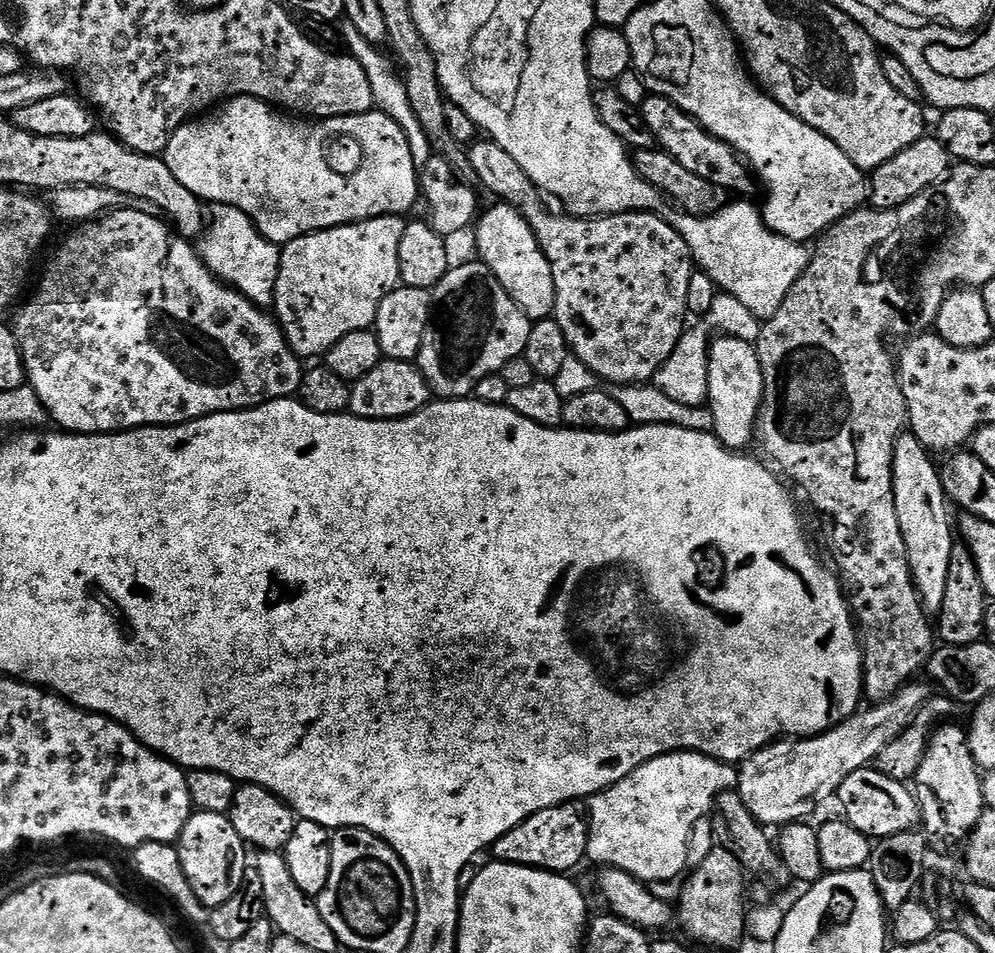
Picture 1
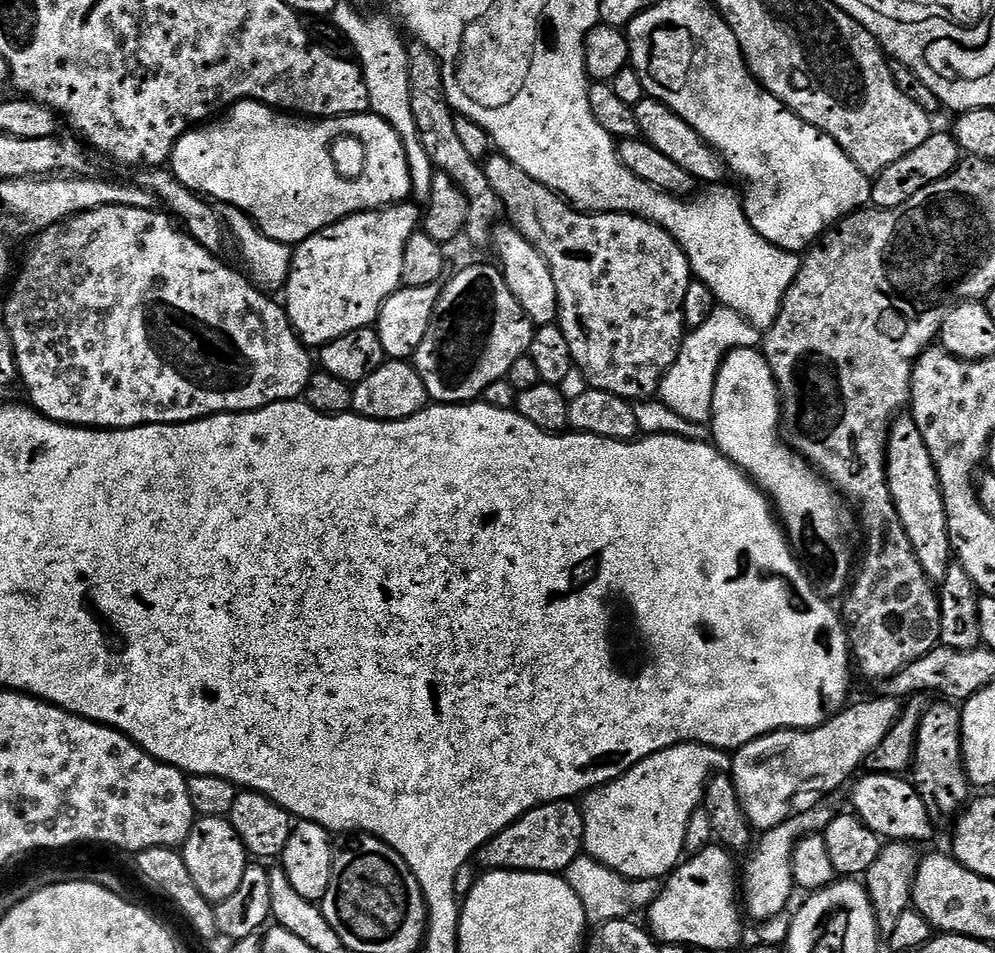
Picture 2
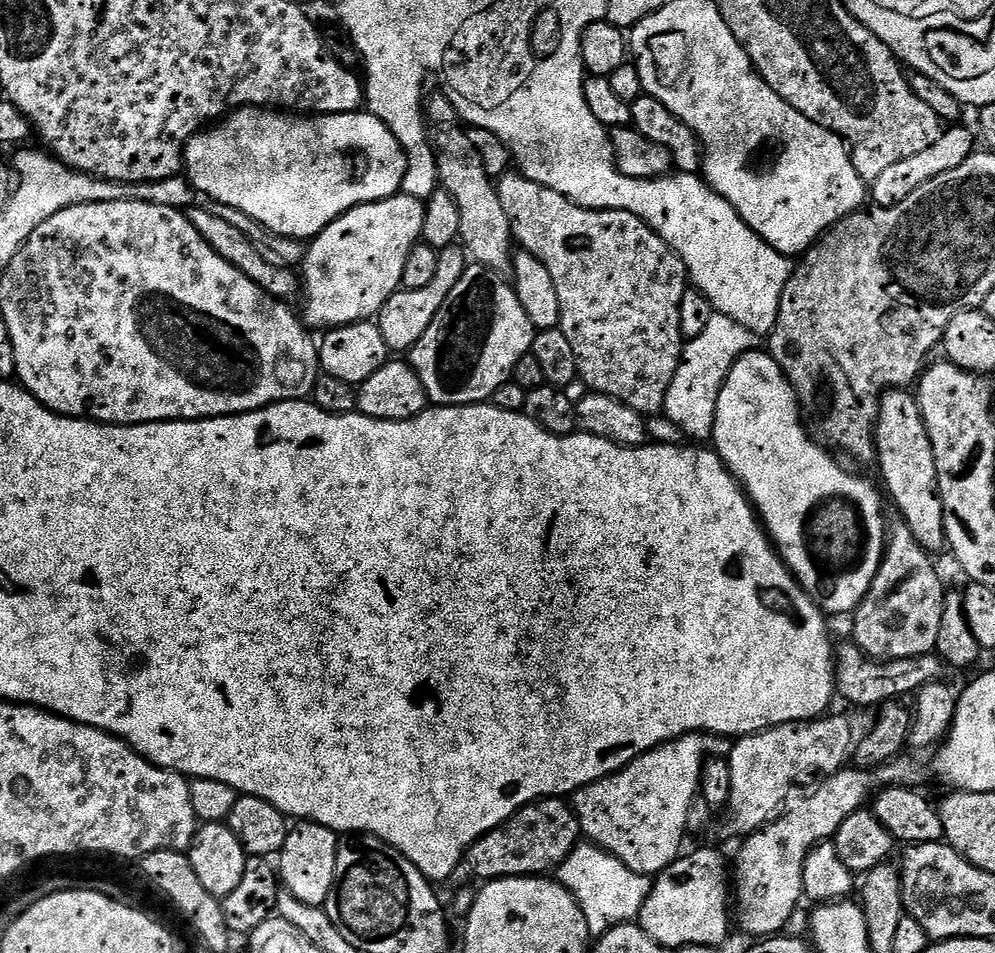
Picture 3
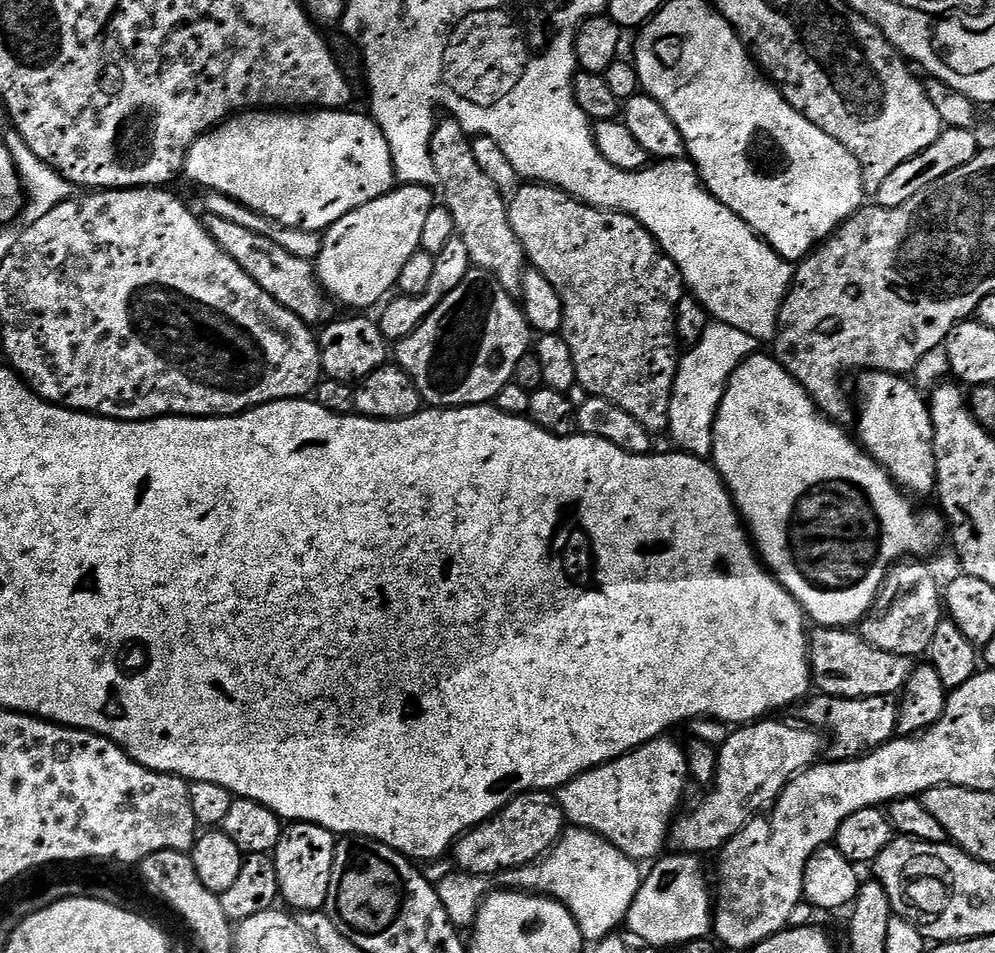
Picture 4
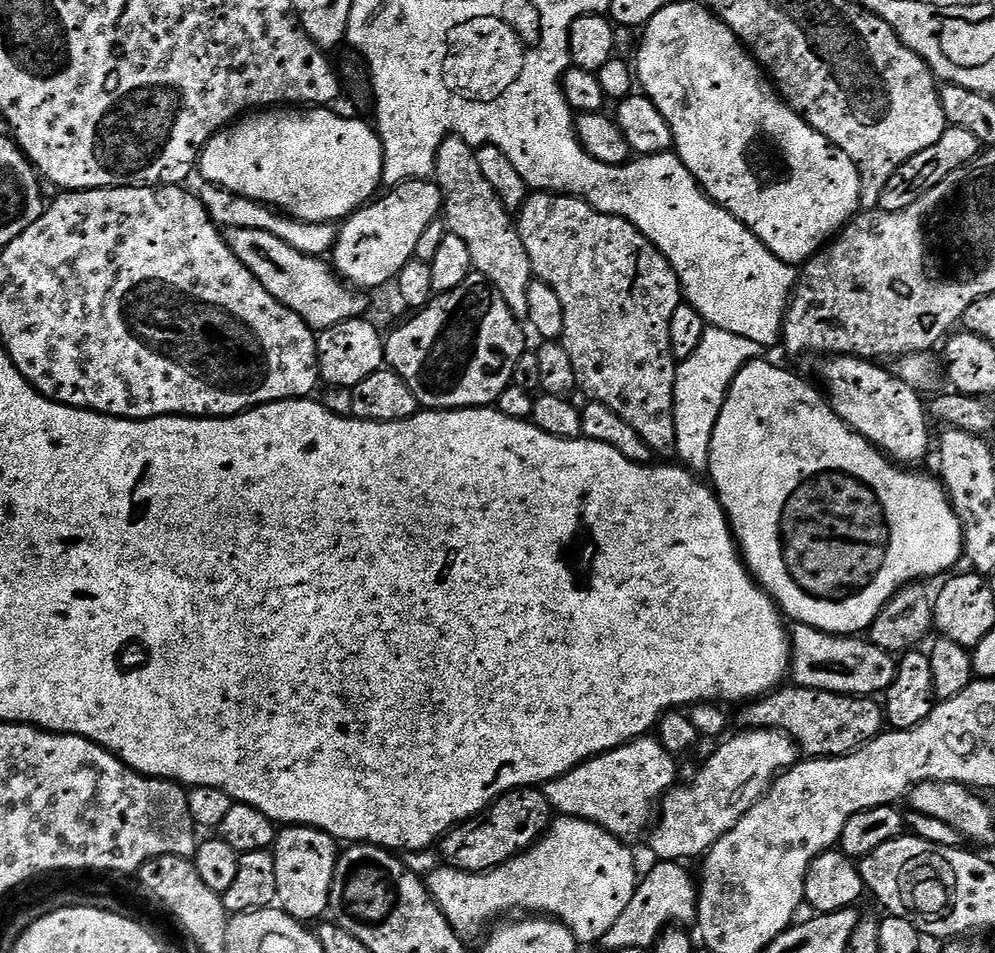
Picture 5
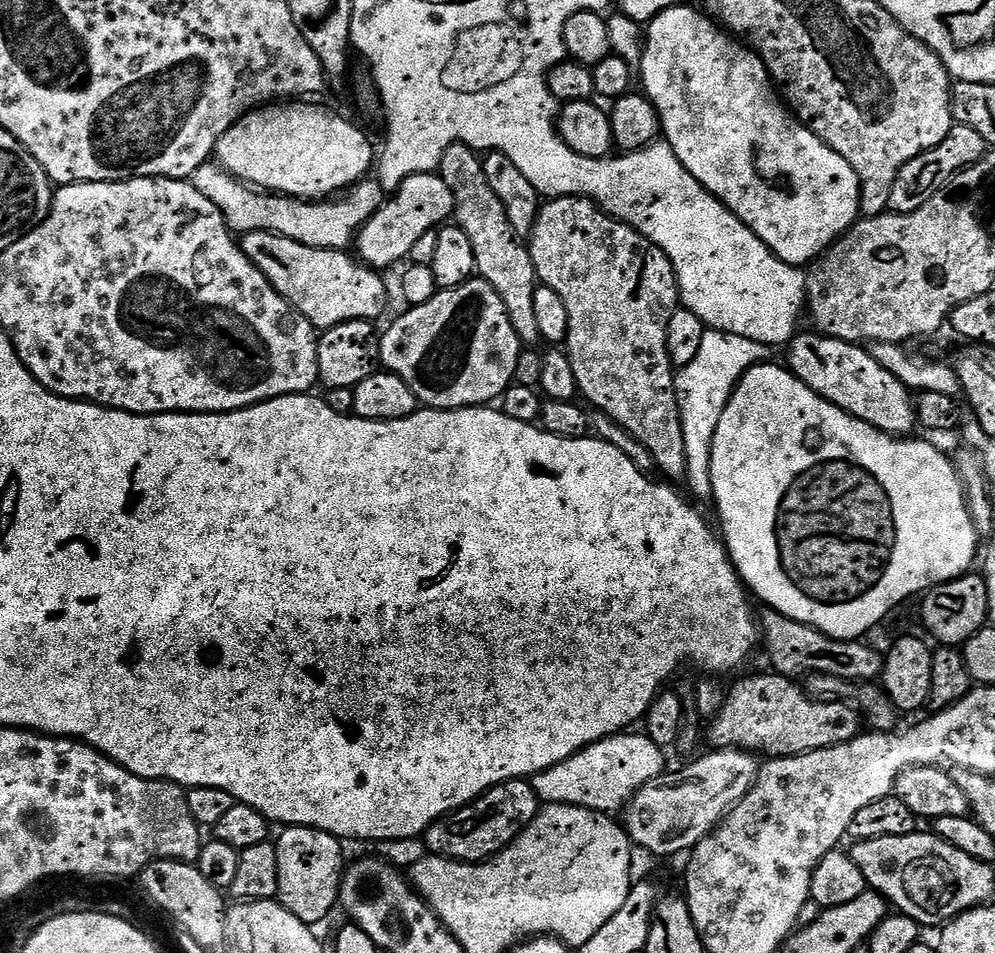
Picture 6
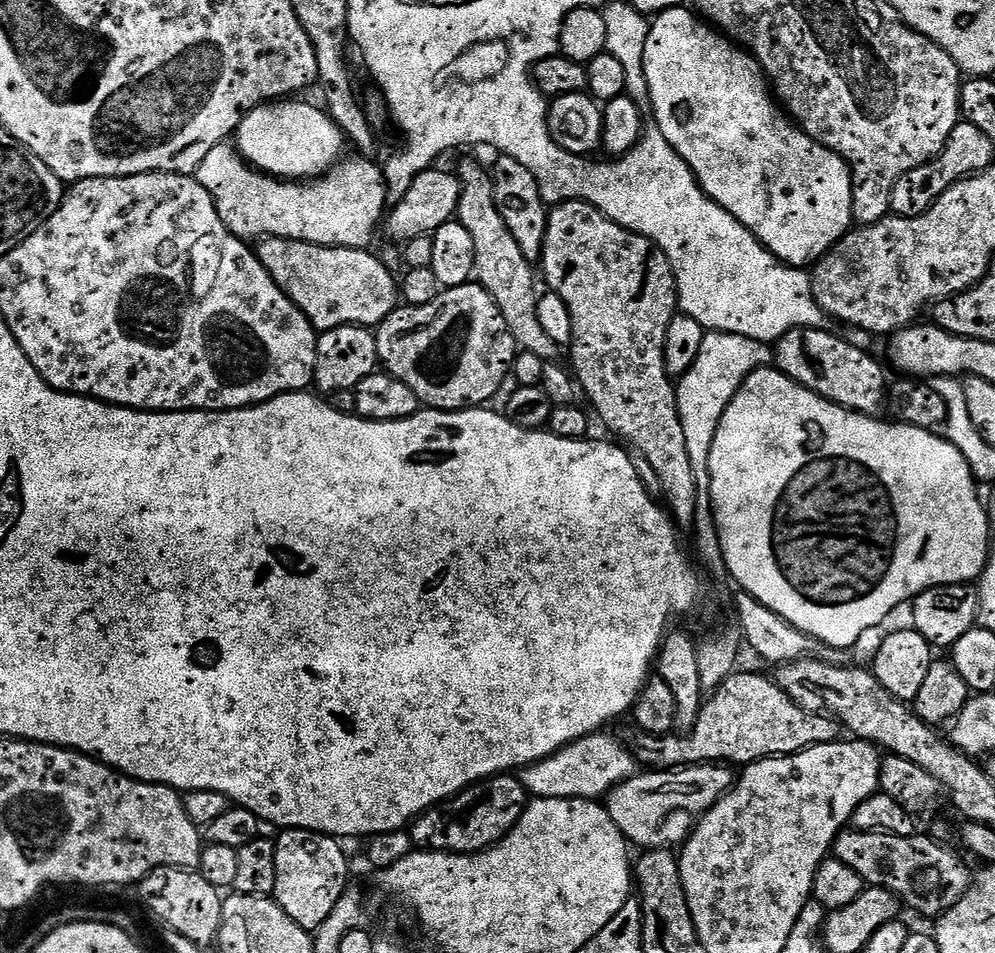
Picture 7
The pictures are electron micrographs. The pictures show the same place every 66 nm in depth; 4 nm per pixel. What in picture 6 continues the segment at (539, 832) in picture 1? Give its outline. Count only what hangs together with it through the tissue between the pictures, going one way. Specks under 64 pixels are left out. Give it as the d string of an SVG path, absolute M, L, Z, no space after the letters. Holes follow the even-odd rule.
M507 780L505 784L494 786L482 793L478 799L471 800L464 808L449 812L441 820L425 830L422 843L434 856L445 856L447 860L460 860L463 864L481 864L498 856L512 840L517 840L534 822L540 813L542 801L527 780Z

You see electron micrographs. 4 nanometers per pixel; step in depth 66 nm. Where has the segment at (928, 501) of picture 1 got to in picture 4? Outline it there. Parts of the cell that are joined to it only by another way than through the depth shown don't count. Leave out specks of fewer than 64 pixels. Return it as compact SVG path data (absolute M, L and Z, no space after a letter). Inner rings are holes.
M895 372L859 373L856 388L860 391L858 416L860 412L860 436L858 440L880 463L880 467L909 493L932 496L936 487L936 459L932 453L934 446L934 426L929 401L911 384L911 379Z

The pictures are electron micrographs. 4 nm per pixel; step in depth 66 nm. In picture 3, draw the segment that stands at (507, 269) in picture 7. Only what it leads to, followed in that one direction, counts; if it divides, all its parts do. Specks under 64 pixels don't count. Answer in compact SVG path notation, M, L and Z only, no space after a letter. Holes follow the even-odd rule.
M437 90L431 96L432 93L422 104L428 132L426 140L443 191L449 192L454 202L458 202L458 214L462 217L459 243L475 263L493 270L507 269L514 259L512 227L506 210L502 210L502 198L498 198L493 177L486 174L482 158L474 150L465 125L447 94Z

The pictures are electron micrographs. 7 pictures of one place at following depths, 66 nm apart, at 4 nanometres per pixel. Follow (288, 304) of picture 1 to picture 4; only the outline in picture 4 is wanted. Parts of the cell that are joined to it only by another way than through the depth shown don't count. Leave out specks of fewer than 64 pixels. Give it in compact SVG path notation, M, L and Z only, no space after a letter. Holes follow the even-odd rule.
M406 184L393 187L385 196L374 198L374 202L366 202L366 206L358 206L346 218L334 222L323 233L320 253L315 258L316 276L325 293L337 305L345 304L352 310L368 310L372 308L388 291L393 291L398 282L398 274L402 274L402 266L416 252L421 251L422 229L430 218L432 209L437 207L438 200L432 197L431 187L423 184Z

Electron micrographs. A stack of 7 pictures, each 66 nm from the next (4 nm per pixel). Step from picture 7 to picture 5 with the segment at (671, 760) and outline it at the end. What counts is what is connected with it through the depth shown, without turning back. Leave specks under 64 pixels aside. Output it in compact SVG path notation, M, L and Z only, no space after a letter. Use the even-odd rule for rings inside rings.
M781 686L766 696L757 696L739 709L743 727L748 730L775 728L796 741L799 751L808 758L848 756L870 743L886 728L886 712L872 698L845 696L795 686Z

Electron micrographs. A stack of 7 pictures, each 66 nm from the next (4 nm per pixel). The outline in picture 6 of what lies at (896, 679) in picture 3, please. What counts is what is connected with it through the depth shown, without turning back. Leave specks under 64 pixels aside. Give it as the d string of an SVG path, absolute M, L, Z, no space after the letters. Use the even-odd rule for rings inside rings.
M767 609L761 615L762 644L766 646L771 668L777 675L788 679L801 679L811 675L838 677L849 682L876 682L884 670L884 656L867 648L863 639L836 640L808 624L786 618L780 612Z

